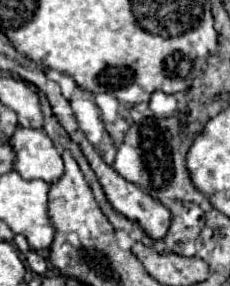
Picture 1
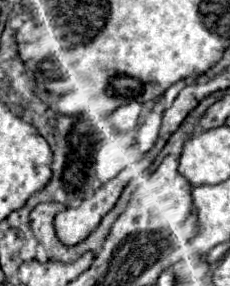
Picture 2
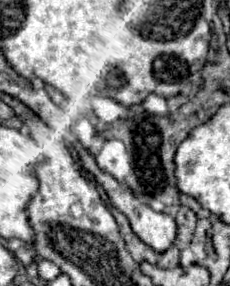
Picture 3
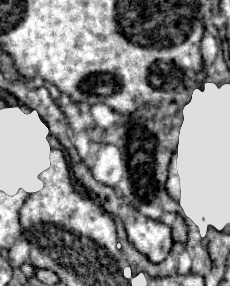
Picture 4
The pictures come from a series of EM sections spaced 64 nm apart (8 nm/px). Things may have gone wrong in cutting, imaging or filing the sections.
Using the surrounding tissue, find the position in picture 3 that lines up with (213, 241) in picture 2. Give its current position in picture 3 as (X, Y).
(21, 231)

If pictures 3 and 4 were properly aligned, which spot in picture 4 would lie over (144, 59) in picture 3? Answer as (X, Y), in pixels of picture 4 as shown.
(141, 64)

